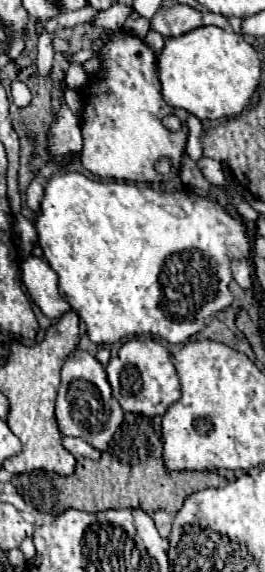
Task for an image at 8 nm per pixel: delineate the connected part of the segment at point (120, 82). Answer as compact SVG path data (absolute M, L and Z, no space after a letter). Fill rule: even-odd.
M121 30L119 38L107 40L101 50L103 70L99 80L81 92L85 98L85 112L81 118L83 130L83 166L101 178L133 180L133 182L167 182L179 174L181 154L187 142L187 116L183 108L163 104L159 76L155 68L155 54L137 36ZM165 114L175 114L181 120L181 130L171 132L161 124ZM159 158L171 160L171 172L159 174L155 162Z

